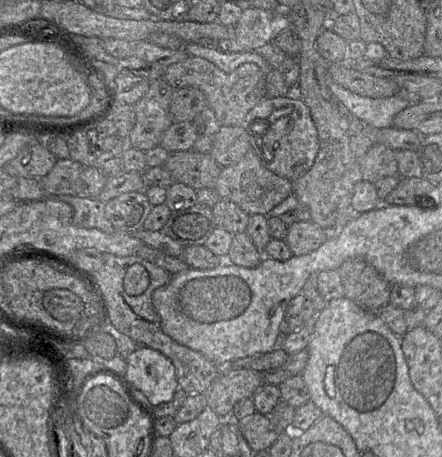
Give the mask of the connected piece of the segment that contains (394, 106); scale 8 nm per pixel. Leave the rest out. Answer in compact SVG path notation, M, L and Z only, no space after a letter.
M331 81L329 89L351 113L377 129L393 127L394 117L412 104L398 95L388 98L361 96Z

